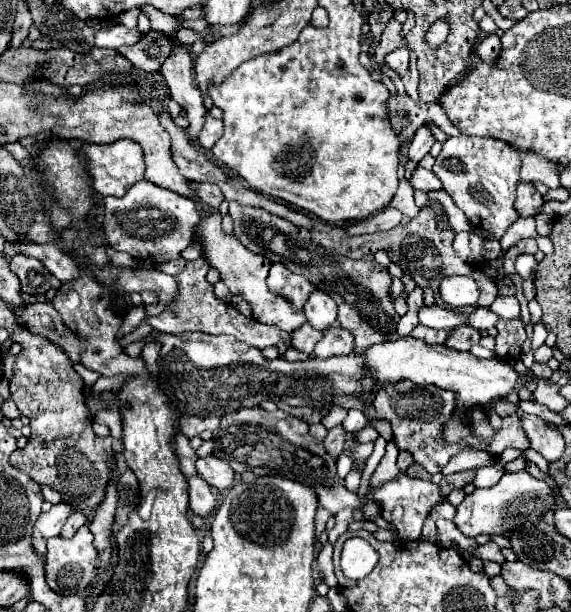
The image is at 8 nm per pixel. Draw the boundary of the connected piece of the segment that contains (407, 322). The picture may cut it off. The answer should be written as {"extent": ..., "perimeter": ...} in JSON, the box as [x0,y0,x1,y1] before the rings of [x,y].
{"extent":[398,306,422,336],"perimeter":[[[412,306],[412,308],[408,308],[408,312],[400,318],[400,322],[398,322],[398,334],[400,336],[410,336],[410,332],[414,330],[414,326],[418,326],[418,310],[420,310],[422,306]]]}

